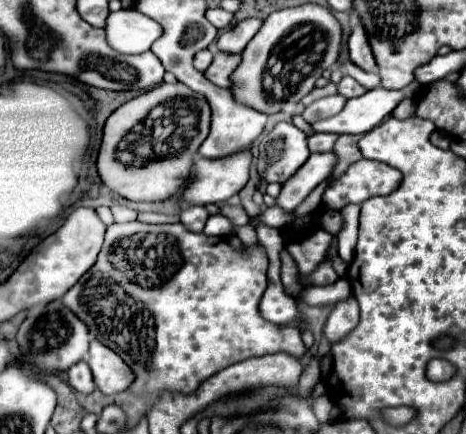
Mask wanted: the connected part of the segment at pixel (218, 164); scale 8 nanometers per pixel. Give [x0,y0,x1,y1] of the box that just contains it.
[182,151,252,205]

